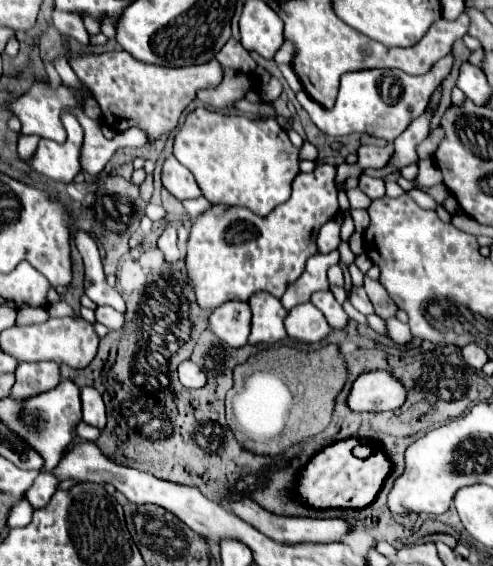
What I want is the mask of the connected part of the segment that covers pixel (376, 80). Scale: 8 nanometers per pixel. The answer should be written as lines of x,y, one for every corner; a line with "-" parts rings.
446,56
438,60
432,68
432,72
426,72
424,76
410,76
400,70
392,68
374,68
364,72
350,72
340,78
340,92
336,106
330,112
320,112
318,108
310,106
310,100
304,100
304,90
296,94
302,108
310,114
312,122
328,136
348,136
352,132
364,132
364,134
402,134
408,124
422,116
422,112
428,106
430,94
436,86
448,76
452,68
452,56

